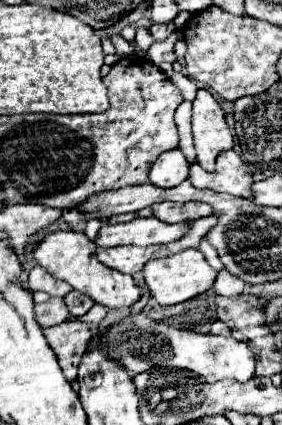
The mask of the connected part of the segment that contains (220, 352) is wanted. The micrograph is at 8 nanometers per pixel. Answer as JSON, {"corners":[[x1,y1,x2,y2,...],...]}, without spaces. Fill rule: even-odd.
{"corners":[[145,316,121,320,117,326,111,326,107,330,107,336,111,336,111,352,113,352,115,358,117,356,123,358,125,354,129,356,123,362,123,366,127,368,127,372,131,372,131,376,135,376,139,372,145,372,147,368,153,368,153,366,185,368,185,370,191,370,191,372,203,376,207,382,217,382,217,380,225,380,225,378,231,378,231,380,237,380,237,382,247,382,255,374,255,356,249,350,249,346,245,342,229,338,229,336,211,336,211,334,197,334,197,332,189,332,189,330,179,330,179,328,173,328,173,326,157,324,157,322,153,322],[127,320,133,322,133,330,143,330,143,332,151,332,151,336,159,336,159,340,163,340,163,348,155,348,155,352,149,352,147,356,137,354,129,344,131,338,123,336,123,334,127,334,123,330,125,326,129,326]]}

